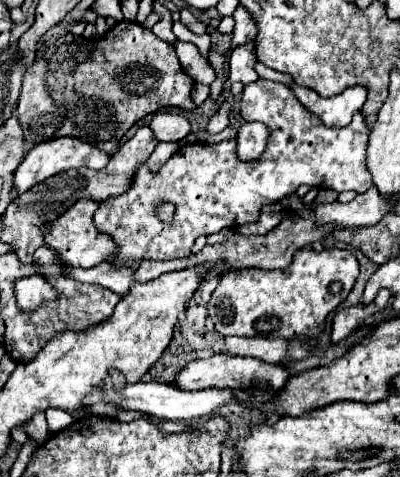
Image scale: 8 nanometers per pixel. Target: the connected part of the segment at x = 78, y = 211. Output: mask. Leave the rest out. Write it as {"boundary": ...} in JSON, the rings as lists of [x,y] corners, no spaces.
{"boundary":[[[83,198],[77,204],[73,204],[57,222],[51,224],[51,230],[45,234],[45,246],[49,248],[57,248],[61,260],[67,266],[79,266],[79,268],[93,268],[101,262],[113,260],[113,256],[119,252],[117,244],[113,242],[113,238],[101,234],[95,224],[93,224],[93,214],[99,208],[99,200],[91,200],[91,198]]]}

